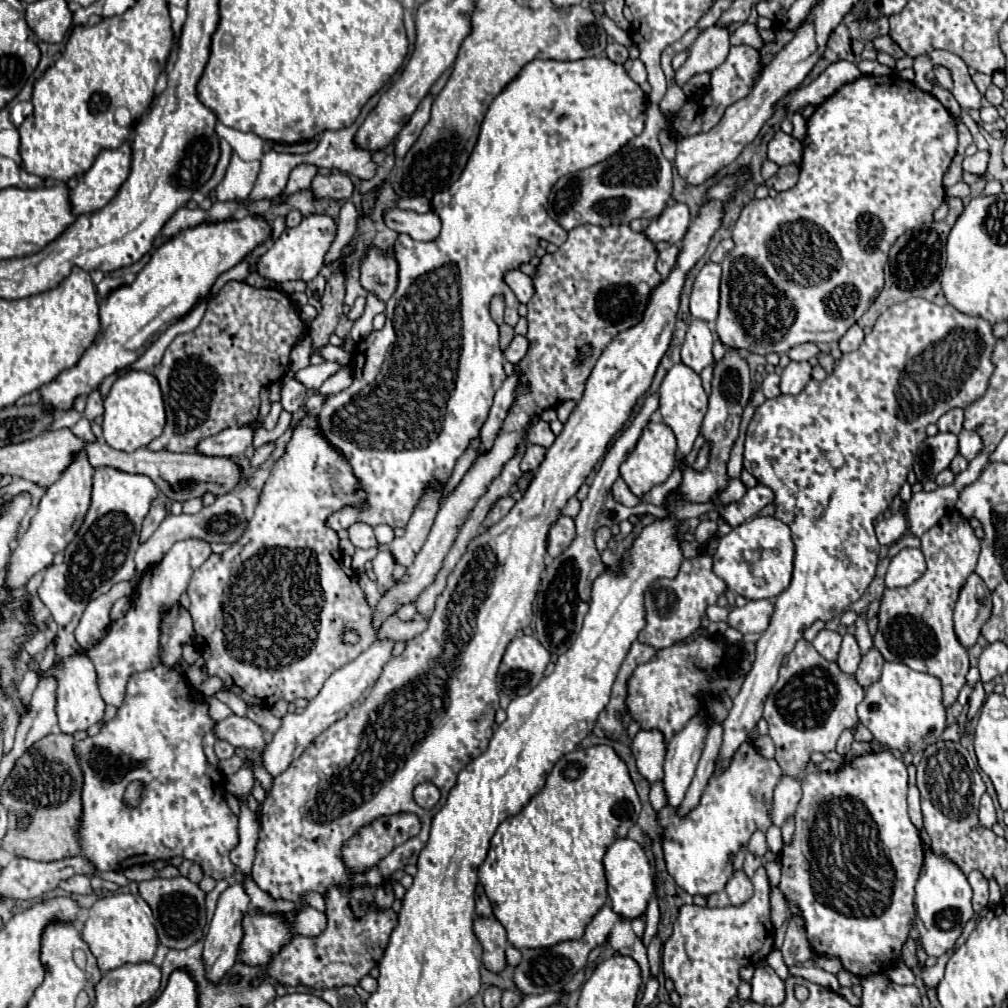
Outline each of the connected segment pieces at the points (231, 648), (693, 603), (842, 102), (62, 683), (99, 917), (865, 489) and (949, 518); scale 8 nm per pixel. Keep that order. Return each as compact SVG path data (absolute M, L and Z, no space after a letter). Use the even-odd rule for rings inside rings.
M305 416L301 418L295 428L293 428L293 436L285 448L285 454L275 462L271 476L267 478L261 494L259 494L259 502L255 508L253 518L249 520L249 528L247 532L233 544L229 546L223 554L211 554L207 558L207 562L203 566L199 566L189 582L187 594L191 598L191 616L195 622L195 646L201 652L203 660L205 660L205 670L209 676L219 676L223 680L225 690L237 694L241 700L245 700L247 706L263 706L271 708L277 700L285 698L287 702L293 702L297 698L315 698L323 686L323 682L329 678L329 674L333 674L333 670L339 670L341 666L349 664L351 660L355 660L363 650L369 648L369 644L375 638L375 630L371 628L371 608L365 600L365 594L357 582L355 576L349 576L349 572L343 566L343 554L339 550L339 536L335 530L327 528L327 518L331 514L335 514L337 510L345 508L345 506L363 506L367 502L367 494L365 490L361 490L361 482L357 482L357 476L353 474L347 458L341 454L341 450L337 450L323 434L321 428L317 426L317 416ZM347 630L357 632L359 642L355 644L345 644L343 642L343 634Z
M699 554L693 560L685 558L677 578L673 578L673 580L661 578L649 586L649 590L645 592L647 626L639 634L639 642L649 644L655 650L659 650L659 648L667 648L679 640L685 640L699 628L705 608L711 604L717 604L717 598L727 588L725 582L713 574L711 564L713 564L713 560L707 554Z
M897 74L891 76L861 76L845 86L841 86L833 96L829 96L815 114L807 120L807 138L803 142L803 162L801 162L801 176L793 190L779 192L775 198L765 200L751 200L739 214L739 220L733 228L733 242L735 248L725 256L721 262L723 276L721 276L721 308L715 332L719 340L729 348L747 348L755 354L769 354L769 352L789 352L793 346L803 342L833 342L839 340L871 306L875 296L883 288L883 266L887 262L889 248L895 240L909 228L933 222L933 212L945 200L945 188L941 184L943 174L947 172L953 156L957 152L957 124L955 118L945 110L945 106L931 96L915 88L911 82L899 78ZM757 322L763 326L757 330Z
M75 654L67 660L63 660L61 664L57 664L55 668L51 668L49 672L53 672L59 680L57 686L57 718L59 718L59 728L65 734L75 734L79 730L87 730L89 726L97 724L103 720L103 712L105 712L105 702L97 690L97 676L95 676L95 668L93 662L85 656L85 654Z
M119 892L113 896L99 898L89 910L89 918L83 926L83 940L89 944L91 954L97 958L101 972L143 960L149 962L159 944L151 908L139 894L131 892Z
M909 298L885 310L877 318L871 334L865 336L863 344L837 358L833 372L827 374L823 382L811 378L803 392L765 400L755 410L747 428L743 466L759 484L773 490L775 516L785 522L793 534L795 570L789 588L777 596L769 628L757 642L753 668L723 722L723 744L715 762L717 772L725 770L739 746L749 740L749 732L757 726L763 714L763 702L777 682L779 666L803 636L805 628L815 620L827 622L841 616L867 590L875 576L881 548L875 536L875 518L889 508L901 486L907 482L917 446L927 438L925 428L935 424L949 410L965 408L973 398L985 394L989 374L993 374L989 354L993 354L995 344L997 338L991 322L961 314L951 304L937 306L925 298Z
M949 510L945 518L921 536L921 552L927 560L925 574L907 588L885 588L879 606L879 628L873 646L887 662L901 662L925 674L933 674L943 684L943 706L955 704L969 670L967 650L959 644L953 630L953 606L961 586L975 570L981 552L981 540L975 536L969 520L959 510Z

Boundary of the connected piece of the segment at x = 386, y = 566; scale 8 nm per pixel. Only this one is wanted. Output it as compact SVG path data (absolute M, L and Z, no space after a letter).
M381 550L371 560L371 564L373 564L373 572L377 574L377 586L379 586L379 590L387 590L393 584L393 578L391 578L393 566L395 566L393 554L389 550Z

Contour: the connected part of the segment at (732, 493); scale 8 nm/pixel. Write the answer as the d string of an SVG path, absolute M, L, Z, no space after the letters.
M729 480L727 490L719 494L719 502L721 502L721 506L727 506L727 504L731 504L731 502L741 500L743 494L745 494L745 490L747 490L747 488L743 486L741 480Z

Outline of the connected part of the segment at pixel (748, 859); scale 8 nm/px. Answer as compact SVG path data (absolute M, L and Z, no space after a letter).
M747 852L747 856L745 856L745 864L743 864L743 870L745 870L747 878L753 878L755 870L757 870L759 866L763 866L763 860L757 858L757 856L753 856L751 852Z

